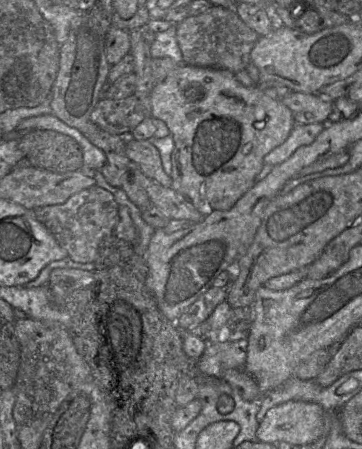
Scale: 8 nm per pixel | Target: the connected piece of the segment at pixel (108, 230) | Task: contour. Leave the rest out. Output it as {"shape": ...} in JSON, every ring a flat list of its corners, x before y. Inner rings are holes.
{"shape":[[93,186,74,194,63,204,37,208,34,215,52,233,60,247,67,252,68,258,77,263,95,263,101,243,114,234,118,222,118,209,119,205,109,191]]}

